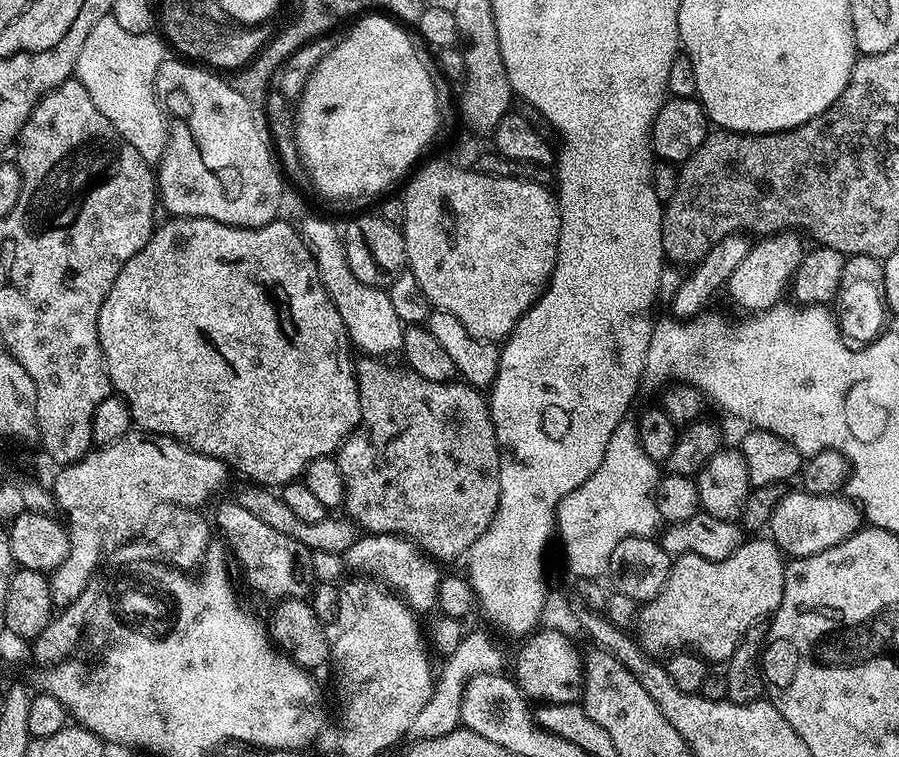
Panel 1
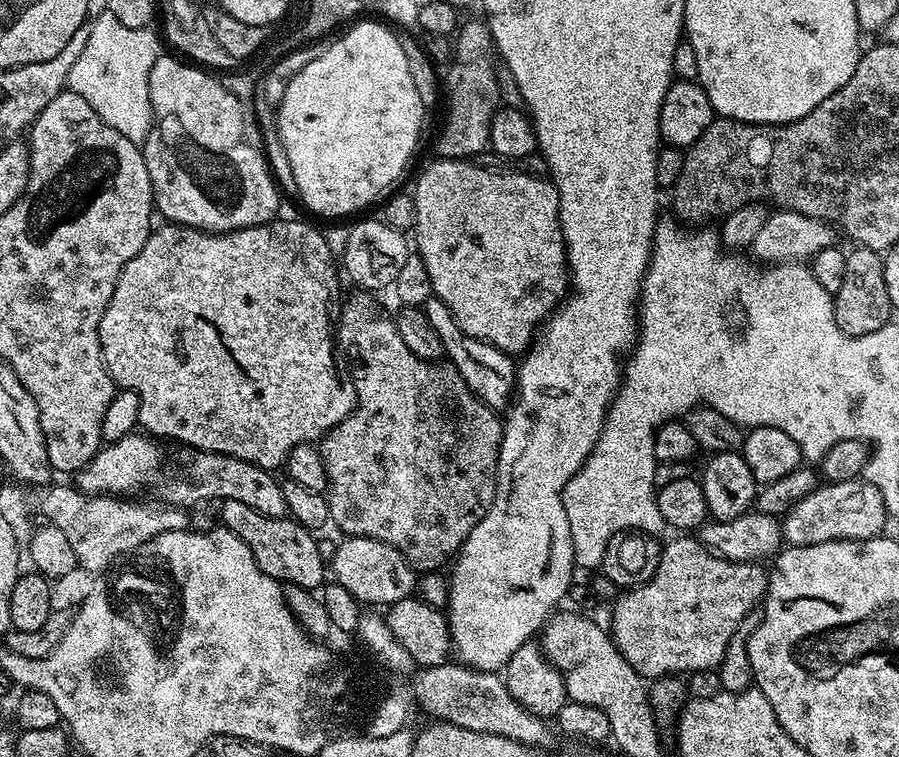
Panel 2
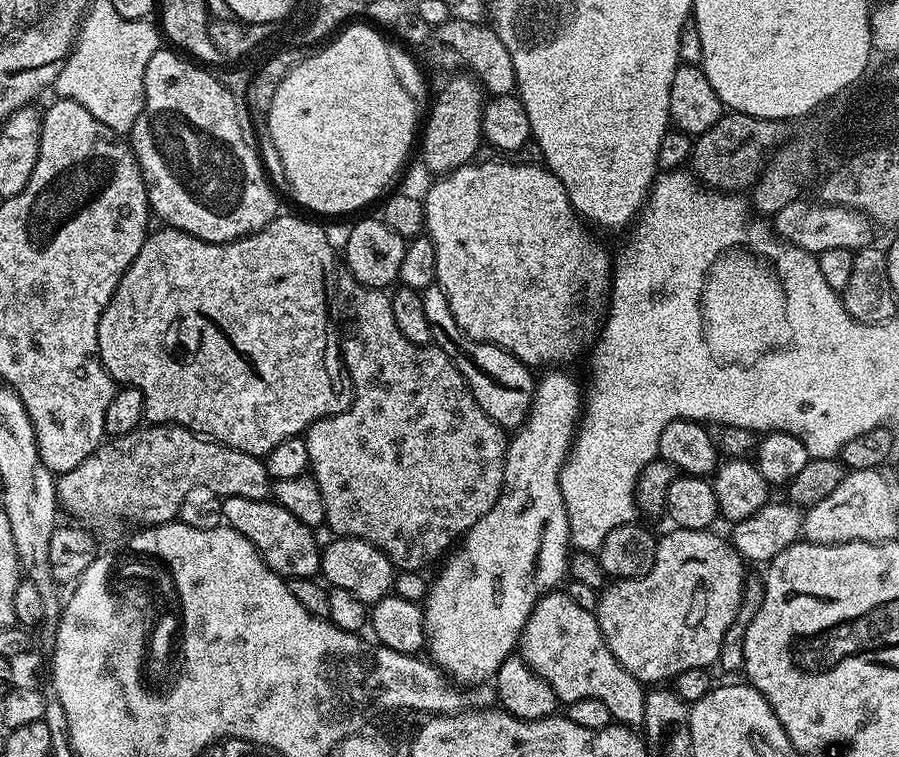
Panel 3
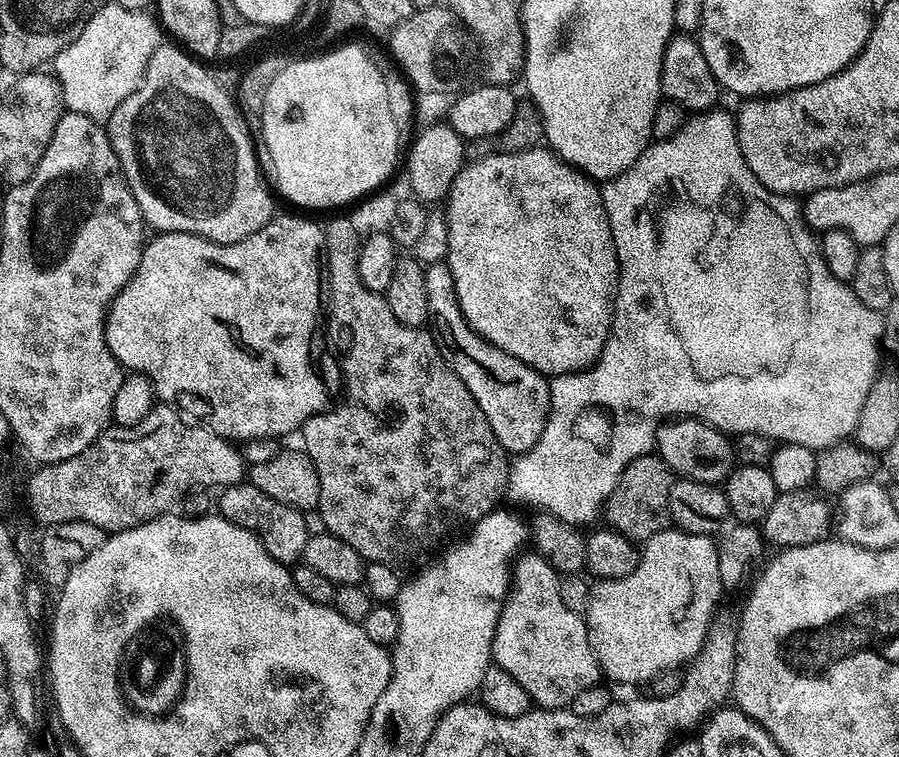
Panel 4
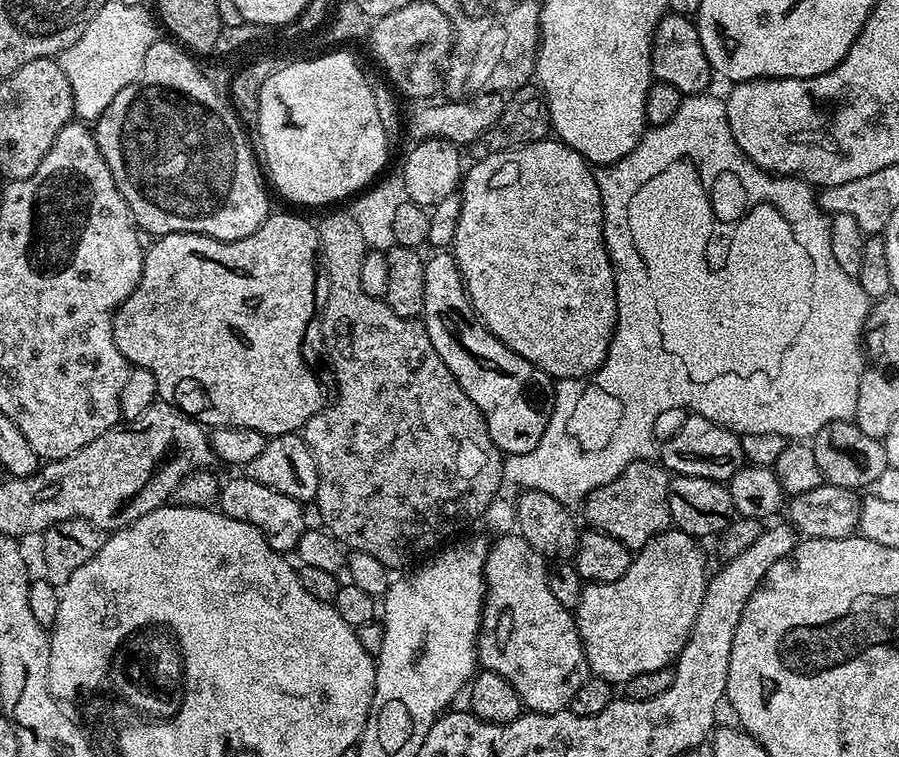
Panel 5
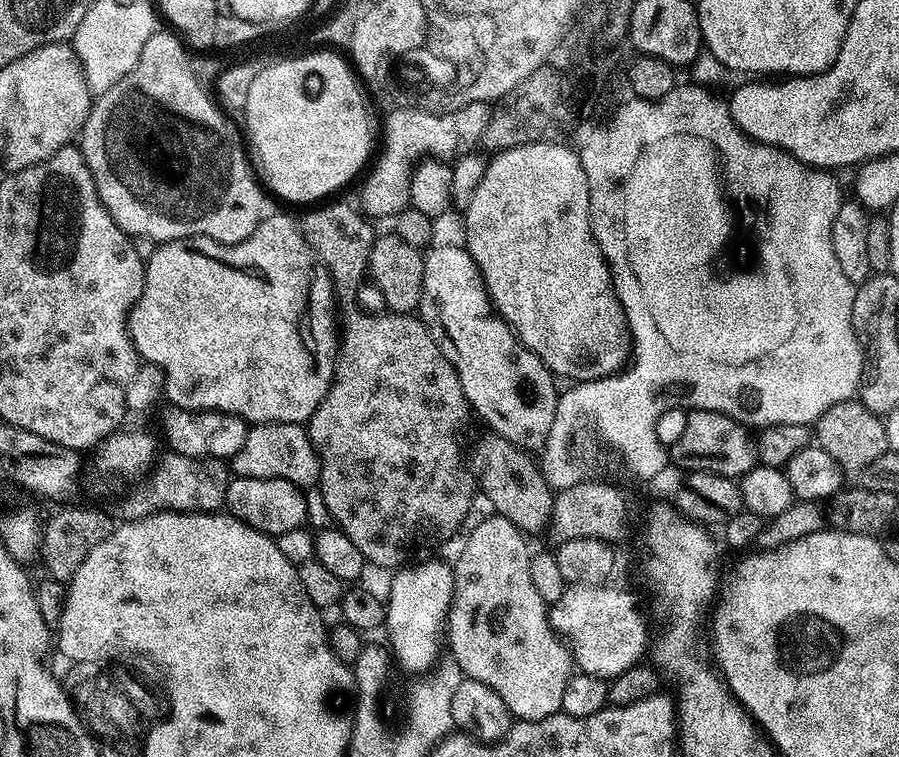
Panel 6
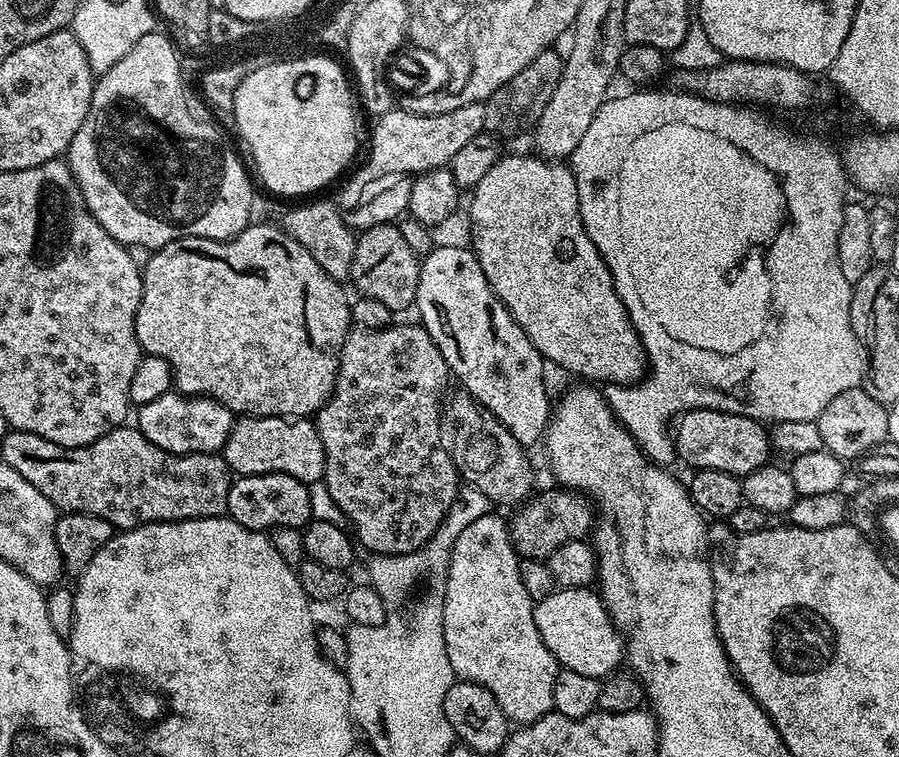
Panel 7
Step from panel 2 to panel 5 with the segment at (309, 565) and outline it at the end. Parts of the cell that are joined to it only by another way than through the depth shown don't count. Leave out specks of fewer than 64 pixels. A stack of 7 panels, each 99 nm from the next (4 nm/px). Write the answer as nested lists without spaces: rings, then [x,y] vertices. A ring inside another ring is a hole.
[[[240,474],[233,480],[224,480],[218,493],[218,508],[224,515],[238,522],[246,522],[254,526],[270,542],[276,552],[295,553],[302,534],[306,531],[303,524],[304,505],[294,498],[286,498],[286,494],[278,494],[278,490],[270,490],[270,486],[262,486],[262,482],[254,482],[247,475]]]

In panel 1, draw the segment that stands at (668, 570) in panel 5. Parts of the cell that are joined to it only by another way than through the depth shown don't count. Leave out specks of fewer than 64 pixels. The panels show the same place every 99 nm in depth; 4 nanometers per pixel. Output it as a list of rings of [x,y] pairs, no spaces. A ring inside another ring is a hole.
[[[768,538],[745,539],[740,548],[734,550],[734,554],[730,554],[730,558],[725,560],[707,560],[689,552],[675,557],[664,589],[639,609],[634,620],[634,632],[640,647],[649,654],[664,651],[667,653],[669,650],[687,650],[704,657],[708,662],[713,662],[712,660],[726,662],[734,654],[746,630],[750,630],[752,624],[759,624],[765,618],[771,617],[776,607],[782,602],[785,567],[785,557],[775,543]]]

